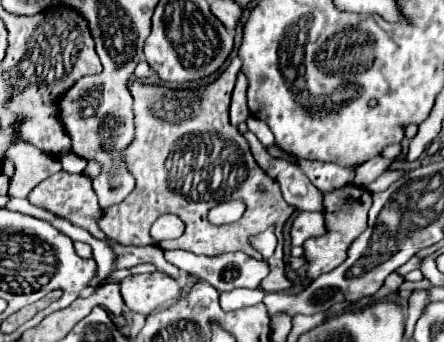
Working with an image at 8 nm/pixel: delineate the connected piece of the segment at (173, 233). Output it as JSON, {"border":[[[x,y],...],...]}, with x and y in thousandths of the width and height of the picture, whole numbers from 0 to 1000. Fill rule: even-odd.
{"border":[[[369,626],[347,649],[338,684],[349,705],[342,719],[356,719],[356,708],[403,696],[417,673],[417,658],[394,626]]]}

